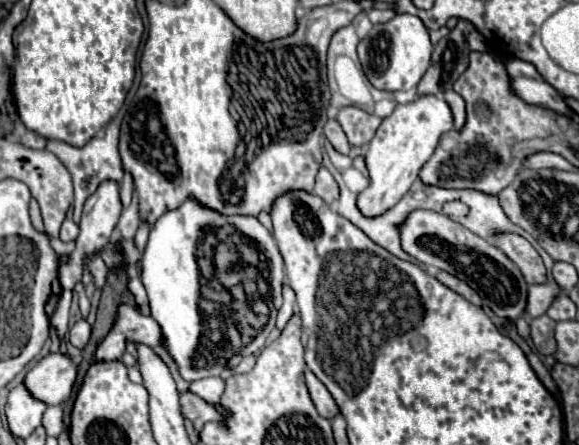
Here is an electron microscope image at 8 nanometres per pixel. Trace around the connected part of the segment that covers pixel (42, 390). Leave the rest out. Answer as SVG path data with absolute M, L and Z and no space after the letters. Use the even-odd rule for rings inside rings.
M52 353L38 361L24 377L30 395L46 405L64 403L76 381L76 365L70 357Z

